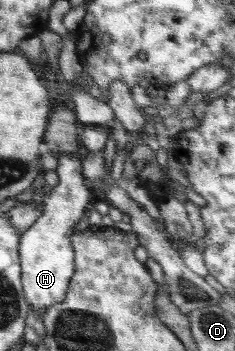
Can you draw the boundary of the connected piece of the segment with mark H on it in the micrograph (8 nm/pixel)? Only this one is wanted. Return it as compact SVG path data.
M82 150L82 153L62 154L58 157L58 167L55 169L59 177L59 182L54 187L46 188L44 192L45 199L43 199L43 214L41 214L33 225L24 231L20 237L20 271L22 279L22 288L25 299L28 300L29 305L39 315L47 310L47 307L57 304L65 298L65 292L69 289L69 282L72 281L74 273L74 249L72 246L72 235L76 231L75 224L85 215L87 206L91 201L91 193L87 185L85 185L85 178L83 178L82 158L87 155L89 151Z

